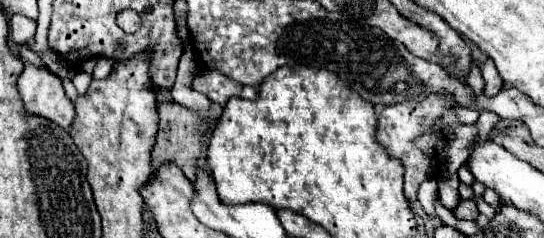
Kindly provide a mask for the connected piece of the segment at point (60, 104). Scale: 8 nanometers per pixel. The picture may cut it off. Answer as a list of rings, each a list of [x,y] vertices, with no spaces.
[[[24,61],[24,73],[18,79],[18,89],[28,113],[42,115],[64,129],[70,127],[74,119],[74,105],[64,93],[62,79],[50,69]]]

